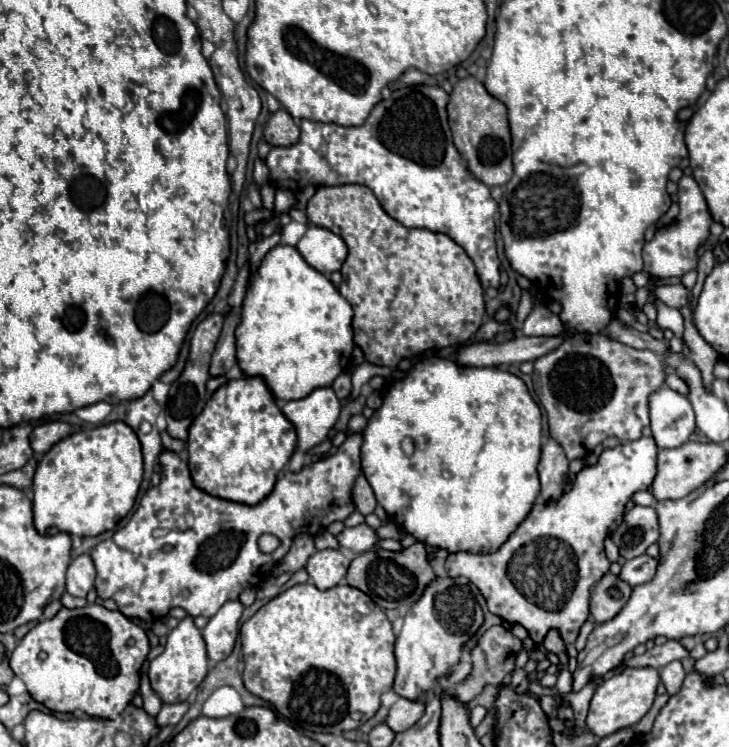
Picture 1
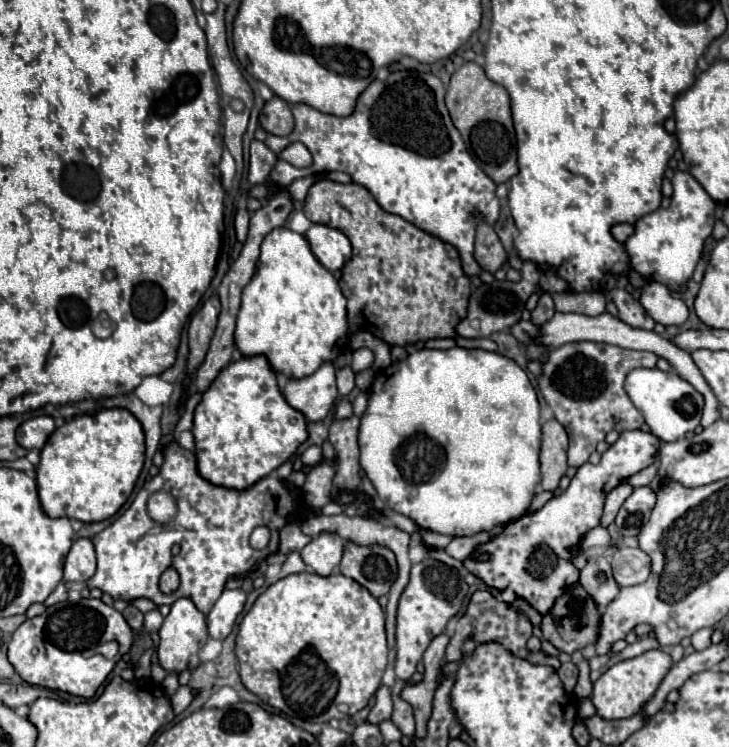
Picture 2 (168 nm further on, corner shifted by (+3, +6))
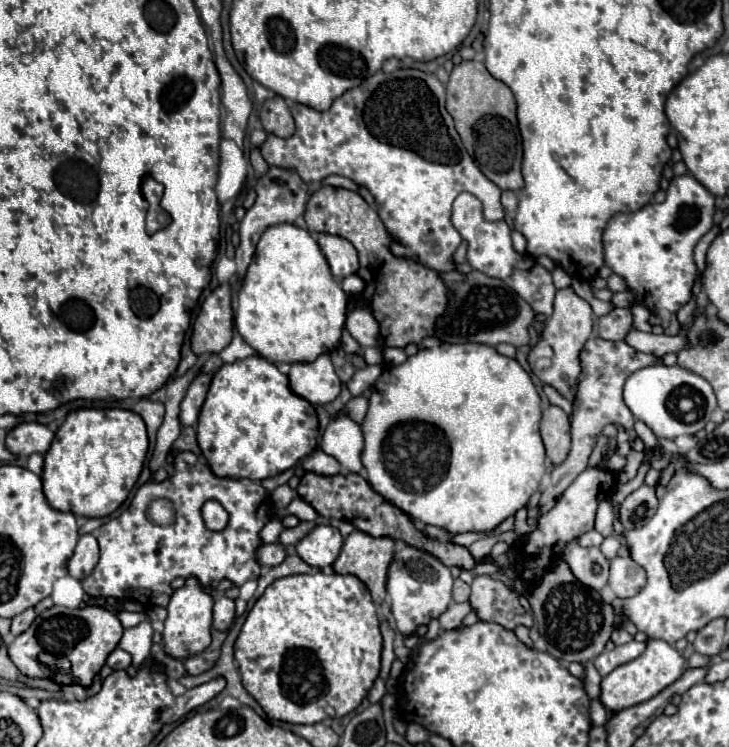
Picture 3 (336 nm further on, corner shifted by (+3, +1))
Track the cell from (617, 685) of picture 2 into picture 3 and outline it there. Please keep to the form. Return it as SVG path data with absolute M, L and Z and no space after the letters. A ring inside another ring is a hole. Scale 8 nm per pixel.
M649 638L645 642L645 646L647 648L639 658L617 666L611 674L607 674L603 678L603 682L601 682L601 702L605 704L607 710L617 710L619 712L619 710L625 710L629 706L647 702L649 698L657 696L663 688L667 688L669 684L679 680L681 674L685 672L683 654L673 644L669 644L665 640Z

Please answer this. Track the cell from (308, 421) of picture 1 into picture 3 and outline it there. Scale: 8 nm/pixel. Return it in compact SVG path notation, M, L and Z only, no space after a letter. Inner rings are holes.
M325 352L313 362L295 362L289 372L291 390L313 406L327 404L341 392L341 380L333 370L331 356Z

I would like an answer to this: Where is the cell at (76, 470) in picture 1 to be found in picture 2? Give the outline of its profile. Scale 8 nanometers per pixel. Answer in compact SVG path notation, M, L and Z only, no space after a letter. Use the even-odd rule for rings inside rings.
M103 409L93 415L79 415L55 429L41 449L41 461L37 465L41 507L49 517L69 517L83 523L105 521L133 493L143 459L143 429L127 409Z

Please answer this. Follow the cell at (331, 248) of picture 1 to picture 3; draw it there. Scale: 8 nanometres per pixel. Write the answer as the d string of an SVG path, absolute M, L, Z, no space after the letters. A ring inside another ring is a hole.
M319 234L317 242L319 242L335 278L339 278L339 280L347 278L359 270L357 250L349 240L341 238L341 236L333 236L333 234Z

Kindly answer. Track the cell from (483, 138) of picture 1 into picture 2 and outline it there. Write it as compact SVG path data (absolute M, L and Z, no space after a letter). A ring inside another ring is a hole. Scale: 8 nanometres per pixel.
M463 63L451 75L445 103L451 113L451 121L459 129L459 133L467 145L467 151L471 153L475 163L495 183L509 181L519 169L517 169L515 131L513 131L513 123L511 123L507 91L501 85L489 81L485 71L477 63Z

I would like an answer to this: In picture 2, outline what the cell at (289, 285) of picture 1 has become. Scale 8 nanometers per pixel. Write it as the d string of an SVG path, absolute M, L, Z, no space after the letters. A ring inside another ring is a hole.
M277 227L263 239L255 275L243 289L243 303L235 327L235 345L245 357L265 355L275 373L283 373L285 377L309 377L309 373L315 373L323 363L335 361L337 355L347 349L349 329L345 303L347 299L341 293L337 279L317 261L307 239L287 227Z

